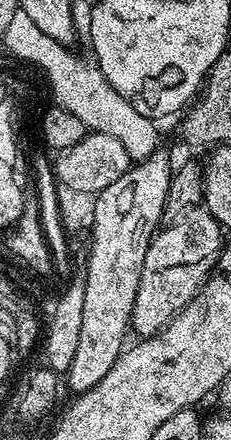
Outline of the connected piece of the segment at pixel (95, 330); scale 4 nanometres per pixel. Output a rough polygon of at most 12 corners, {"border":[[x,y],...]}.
{"border":[[136,161],[94,199],[81,340],[84,394],[125,349],[173,165]]}

